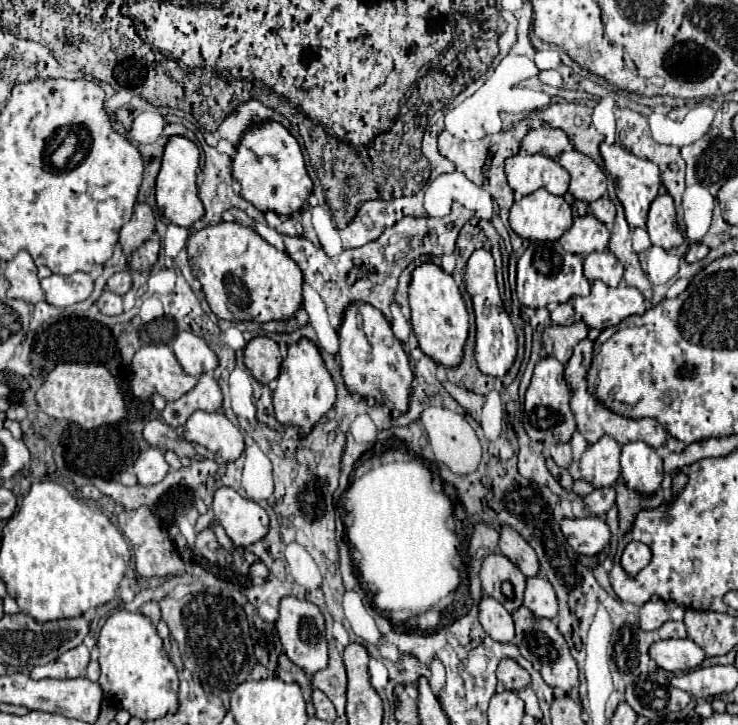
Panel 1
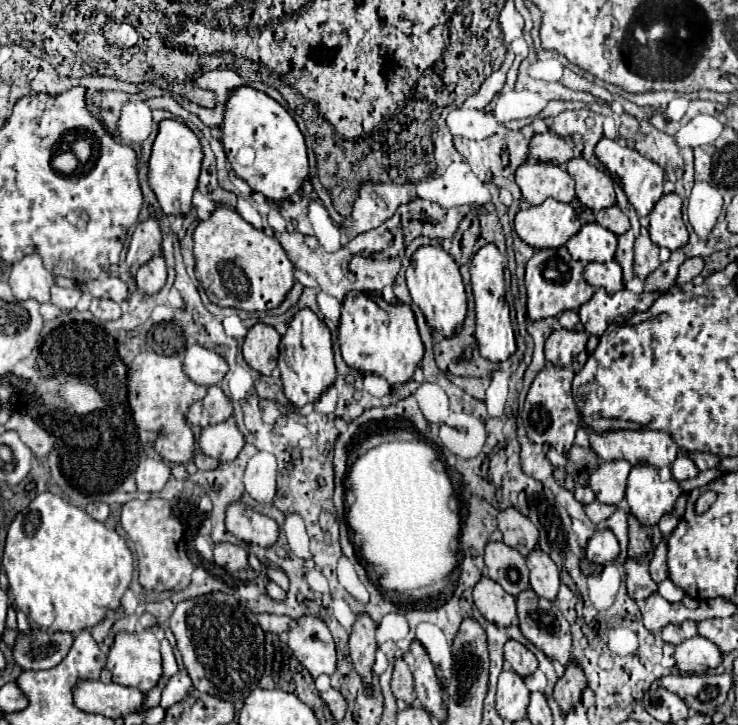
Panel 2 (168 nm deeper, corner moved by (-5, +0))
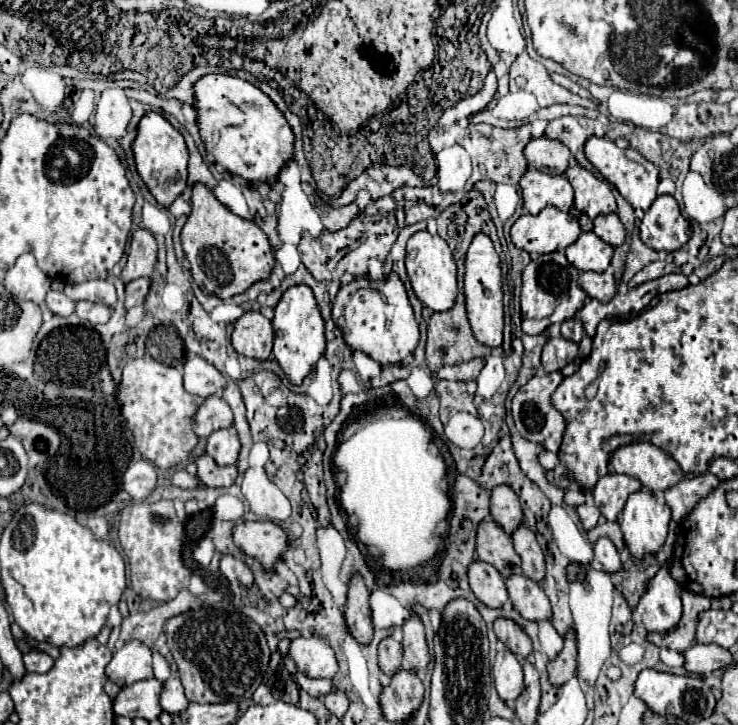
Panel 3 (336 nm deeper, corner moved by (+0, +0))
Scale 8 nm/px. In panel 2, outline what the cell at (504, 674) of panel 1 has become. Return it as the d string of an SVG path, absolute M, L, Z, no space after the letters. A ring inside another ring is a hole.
M508 640L504 644L504 658L506 658L508 666L520 676L530 676L538 666L536 656L524 644L520 644L516 640Z

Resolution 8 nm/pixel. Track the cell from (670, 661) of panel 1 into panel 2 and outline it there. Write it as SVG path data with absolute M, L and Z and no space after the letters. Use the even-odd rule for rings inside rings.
M694 636L692 640L678 644L674 658L678 670L688 674L704 674L722 664L722 652L704 636Z

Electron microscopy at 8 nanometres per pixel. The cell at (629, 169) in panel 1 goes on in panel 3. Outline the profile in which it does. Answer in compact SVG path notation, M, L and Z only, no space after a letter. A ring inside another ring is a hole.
M591 136L585 144L585 156L587 160L601 172L601 176L605 180L609 180L619 194L633 206L633 208L641 208L643 212L653 204L653 200L657 198L657 184L659 184L659 170L653 162L649 162L641 152L633 150L633 148L617 148L615 142L609 142L605 138L597 138Z

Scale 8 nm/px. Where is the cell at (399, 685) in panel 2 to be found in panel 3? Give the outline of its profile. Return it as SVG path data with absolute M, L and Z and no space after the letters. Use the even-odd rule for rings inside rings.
M391 636L379 644L379 666L387 676L395 676L403 666L403 646Z

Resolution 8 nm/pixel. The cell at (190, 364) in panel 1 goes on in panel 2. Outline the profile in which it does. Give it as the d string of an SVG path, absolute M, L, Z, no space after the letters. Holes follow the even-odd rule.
M192 344L186 350L184 372L192 382L208 388L208 386L214 386L214 384L222 382L224 374L228 372L228 364L216 352L206 350L204 346Z

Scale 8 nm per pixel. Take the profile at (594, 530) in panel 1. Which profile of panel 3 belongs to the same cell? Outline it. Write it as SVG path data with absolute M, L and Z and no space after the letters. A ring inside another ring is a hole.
M599 538L599 540L595 542L591 568L595 568L595 570L603 570L603 572L617 572L617 570L621 568L619 552L617 552L617 548L611 544L611 540L607 540L607 538Z

